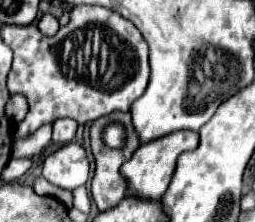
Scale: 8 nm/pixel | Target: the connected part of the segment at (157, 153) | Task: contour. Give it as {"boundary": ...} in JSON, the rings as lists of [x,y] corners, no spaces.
{"boundary":[[[179,130],[175,134],[167,134],[165,138],[157,138],[155,142],[141,144],[135,150],[133,158],[121,166],[121,172],[129,182],[127,192],[141,198],[161,198],[175,174],[179,154],[183,154],[185,150],[195,150],[197,146],[199,146],[199,134],[193,130]]]}

